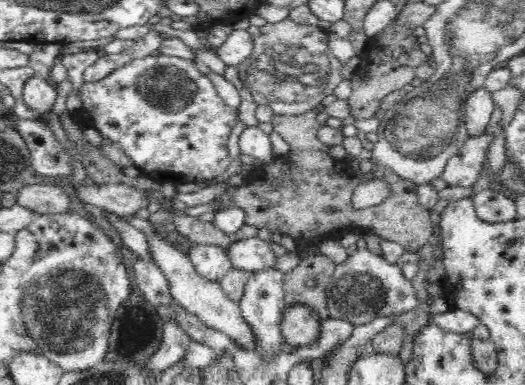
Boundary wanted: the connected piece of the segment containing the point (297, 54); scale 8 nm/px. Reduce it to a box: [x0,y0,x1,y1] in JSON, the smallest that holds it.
[238,18,343,115]

